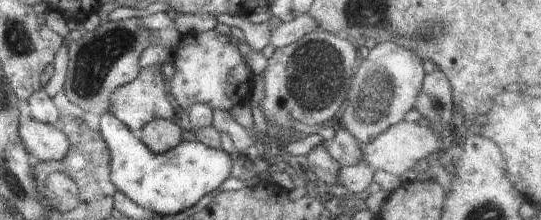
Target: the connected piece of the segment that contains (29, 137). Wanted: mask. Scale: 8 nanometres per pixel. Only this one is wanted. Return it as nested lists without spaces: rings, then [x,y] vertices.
[[[21,117],[18,131],[34,161],[59,161],[67,155],[69,140],[57,126],[41,123],[31,117]]]

